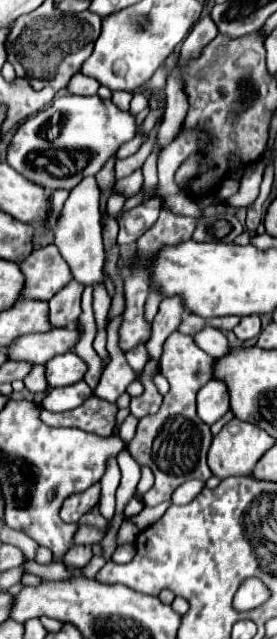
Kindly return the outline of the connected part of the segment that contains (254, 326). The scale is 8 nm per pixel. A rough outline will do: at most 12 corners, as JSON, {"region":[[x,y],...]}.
{"region":[[259,315],[241,317],[233,329],[237,339],[249,341],[261,333]]}

